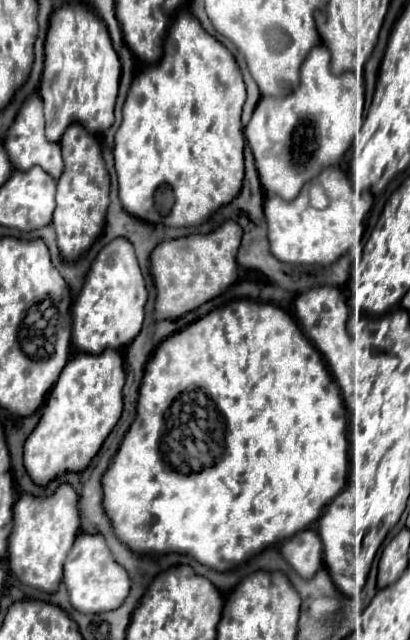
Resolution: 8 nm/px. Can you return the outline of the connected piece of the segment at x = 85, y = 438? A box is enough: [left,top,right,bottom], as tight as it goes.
[25,350,123,488]

